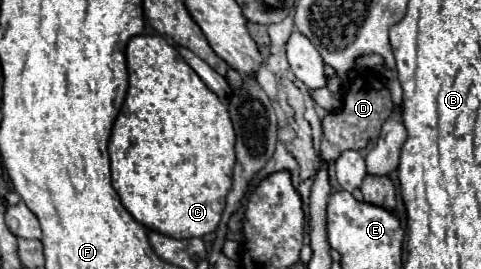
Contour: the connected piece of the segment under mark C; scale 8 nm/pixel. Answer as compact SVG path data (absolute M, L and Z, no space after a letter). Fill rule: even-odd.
M137 35L127 45L129 89L113 123L111 181L123 207L137 223L173 239L191 239L213 233L225 209L235 165L235 131L227 107L185 63L185 59L161 35Z

